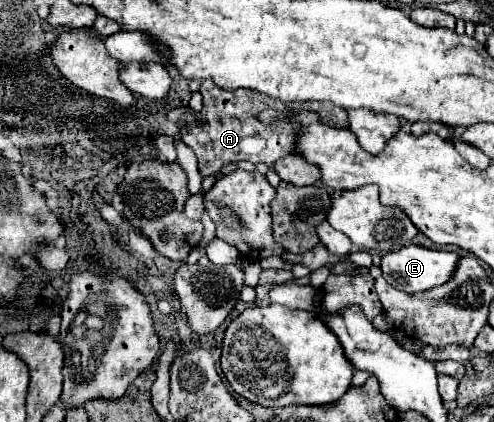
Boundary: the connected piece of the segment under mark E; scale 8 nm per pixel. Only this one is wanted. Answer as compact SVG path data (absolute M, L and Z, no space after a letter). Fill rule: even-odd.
M406 246L406 248L400 248L396 252L390 252L386 256L382 256L382 272L384 272L384 278L396 286L398 290L402 292L408 292L408 294L418 294L418 292L426 292L426 290L432 290L434 286L442 286L450 280L450 274L454 274L456 266L458 266L458 254L456 252L442 252L442 250L428 250L428 248L422 248L422 246Z

